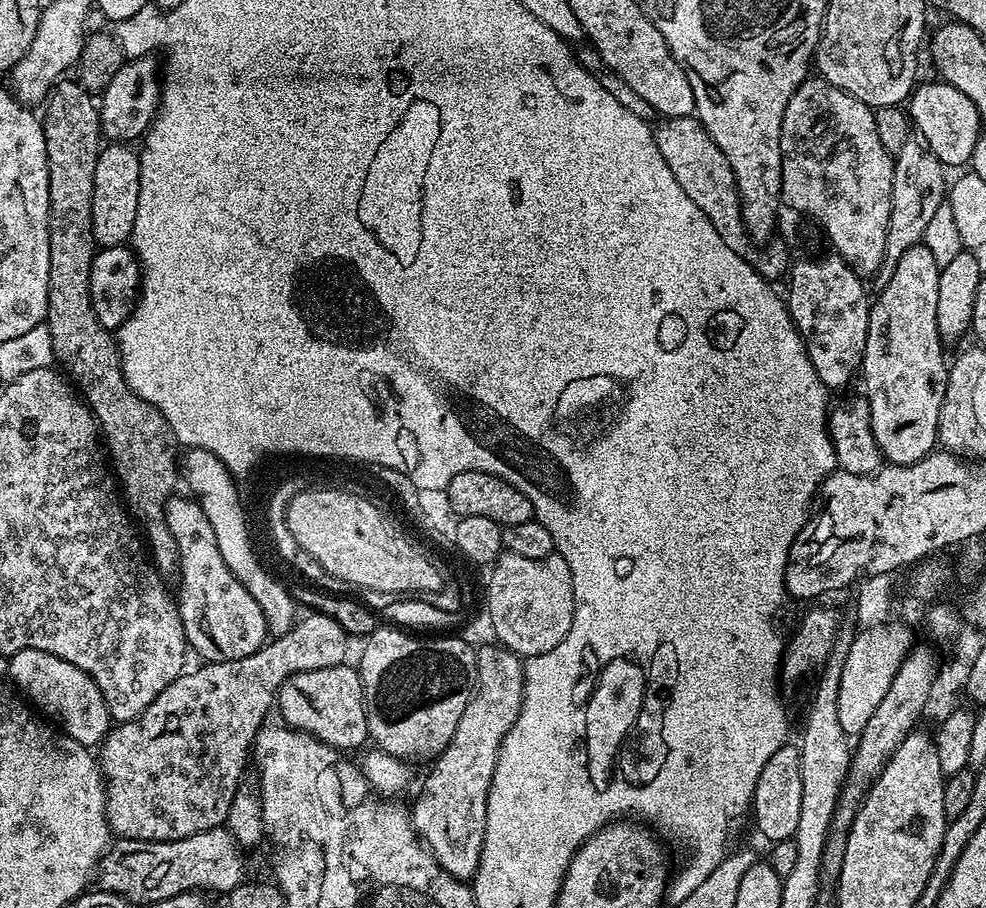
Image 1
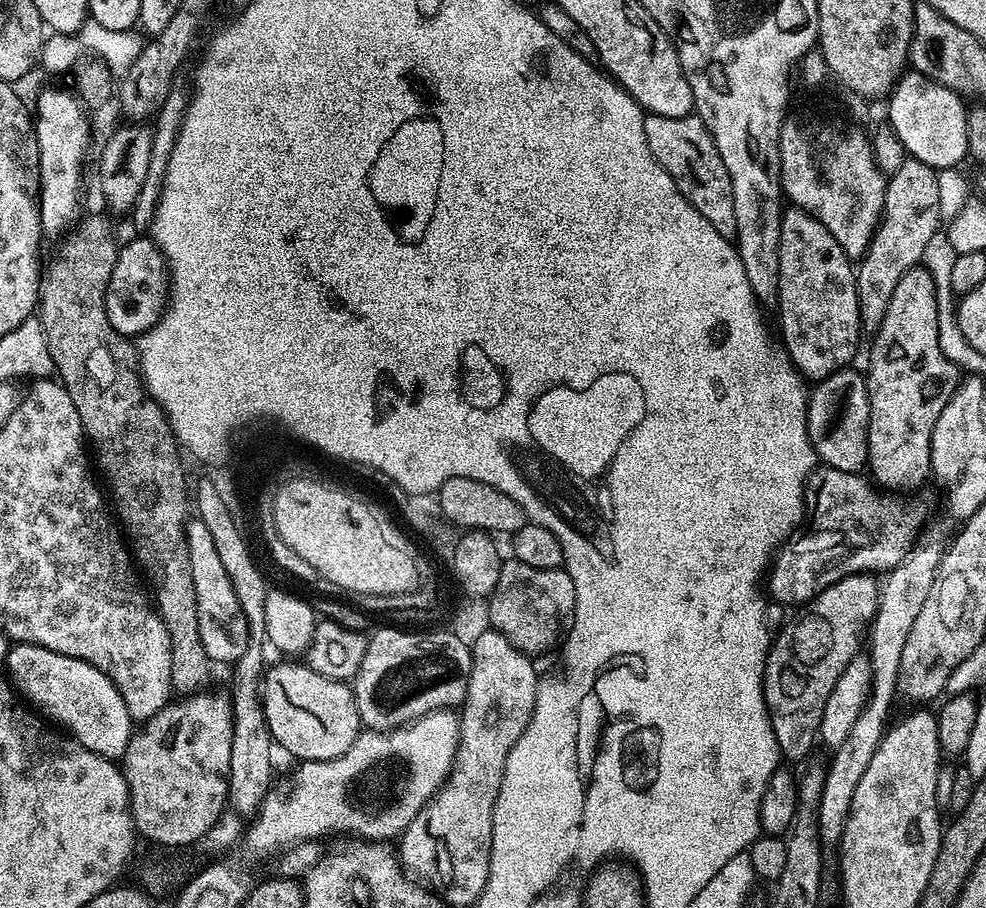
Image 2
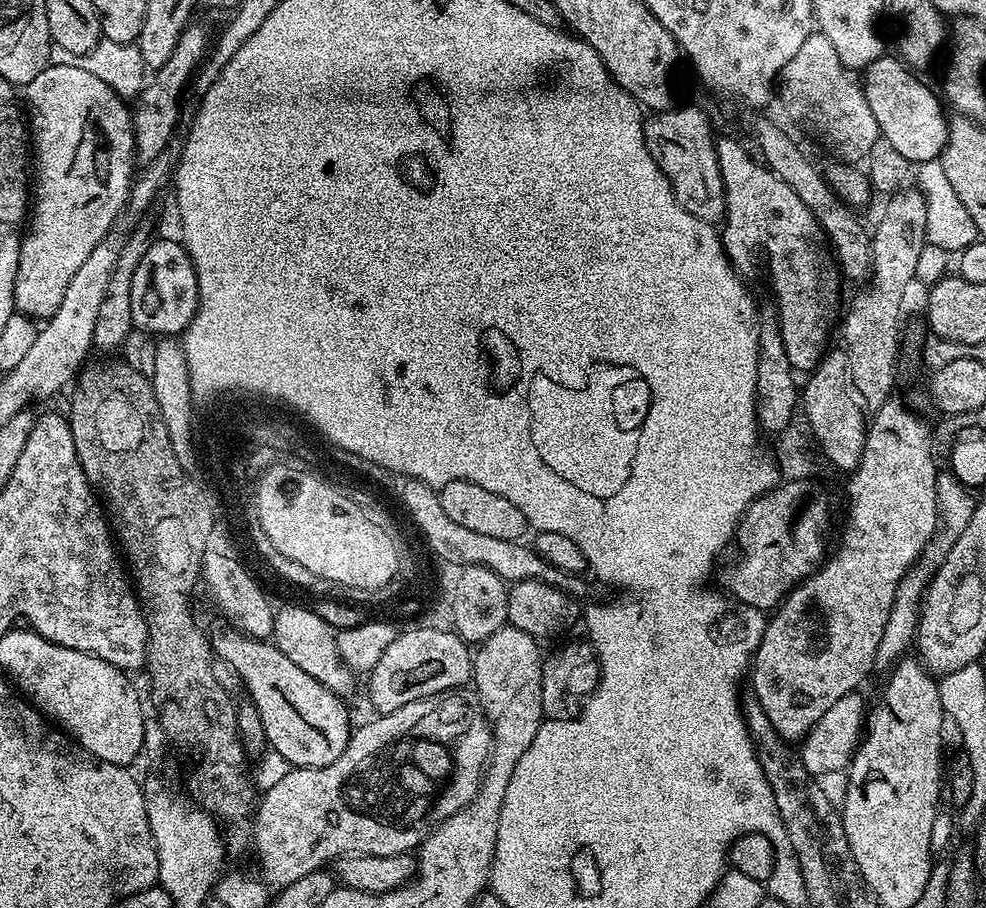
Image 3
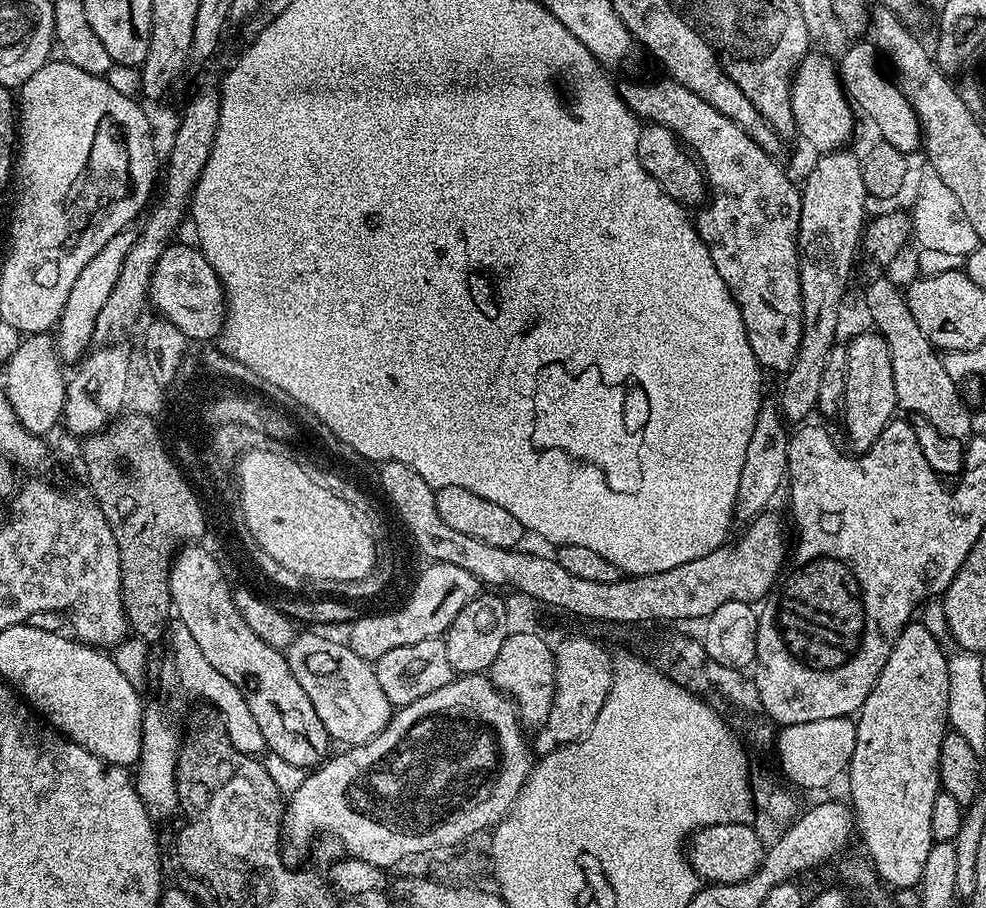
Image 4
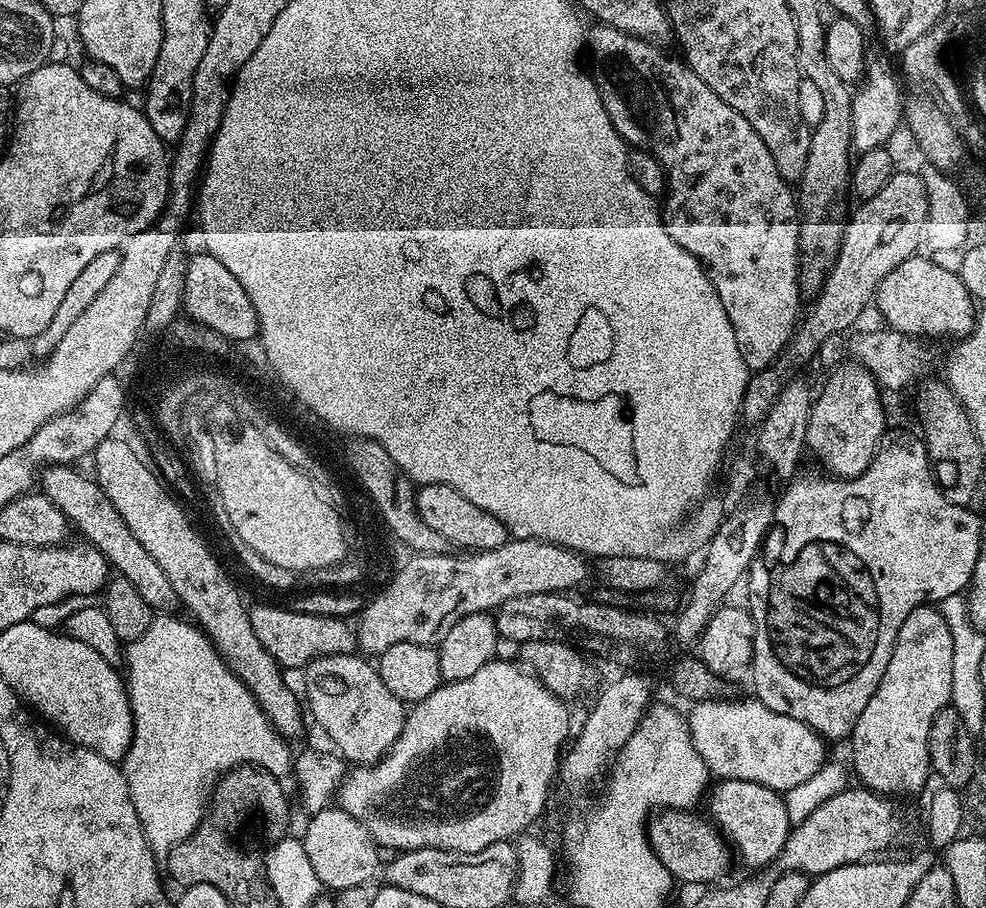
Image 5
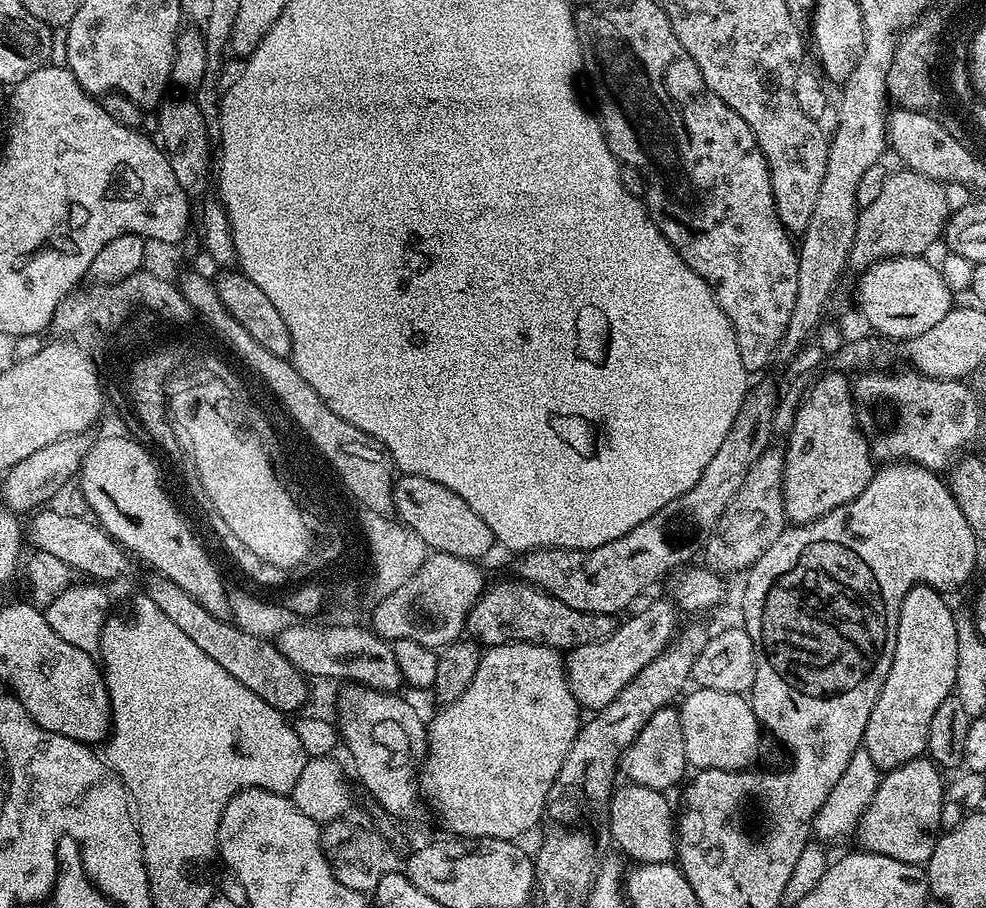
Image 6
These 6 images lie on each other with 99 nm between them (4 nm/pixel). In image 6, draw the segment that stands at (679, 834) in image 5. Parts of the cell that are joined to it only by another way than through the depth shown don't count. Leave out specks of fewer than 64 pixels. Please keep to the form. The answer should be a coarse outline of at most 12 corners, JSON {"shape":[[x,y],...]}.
{"shape":[[621,783],[608,801],[611,843],[642,864],[675,857],[663,791]]}

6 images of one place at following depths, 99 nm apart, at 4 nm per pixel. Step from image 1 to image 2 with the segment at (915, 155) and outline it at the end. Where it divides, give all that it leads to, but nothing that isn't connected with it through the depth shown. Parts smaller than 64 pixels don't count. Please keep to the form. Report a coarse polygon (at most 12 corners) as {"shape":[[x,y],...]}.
{"shape":[[909,158],[856,268],[875,333],[941,231],[937,169]]}

